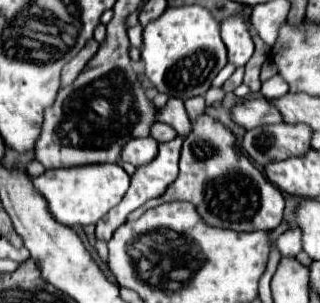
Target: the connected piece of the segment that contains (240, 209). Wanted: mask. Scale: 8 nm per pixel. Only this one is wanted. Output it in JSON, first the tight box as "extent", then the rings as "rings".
{"extent":[143,113,285,231],"rings":[[[203,113],[193,121],[193,129],[183,141],[179,169],[175,183],[171,183],[161,197],[147,201],[143,209],[151,209],[167,201],[191,201],[209,225],[223,229],[269,231],[281,223],[285,209],[281,191],[269,183],[253,165],[253,159],[241,151],[235,133],[209,113]]]}

